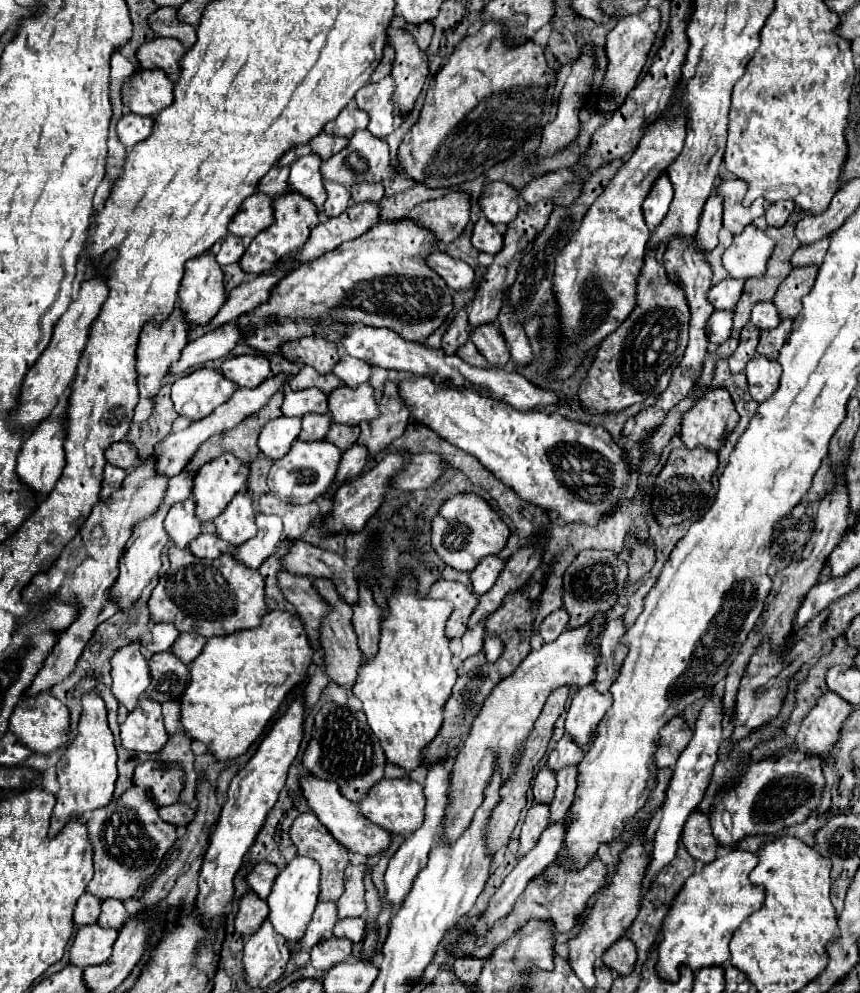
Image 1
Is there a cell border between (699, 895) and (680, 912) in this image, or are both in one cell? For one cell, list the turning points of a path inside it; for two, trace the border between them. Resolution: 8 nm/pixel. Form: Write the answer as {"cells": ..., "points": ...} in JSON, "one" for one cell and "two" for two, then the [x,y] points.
{"cells":"one","points":[[697,910]]}

